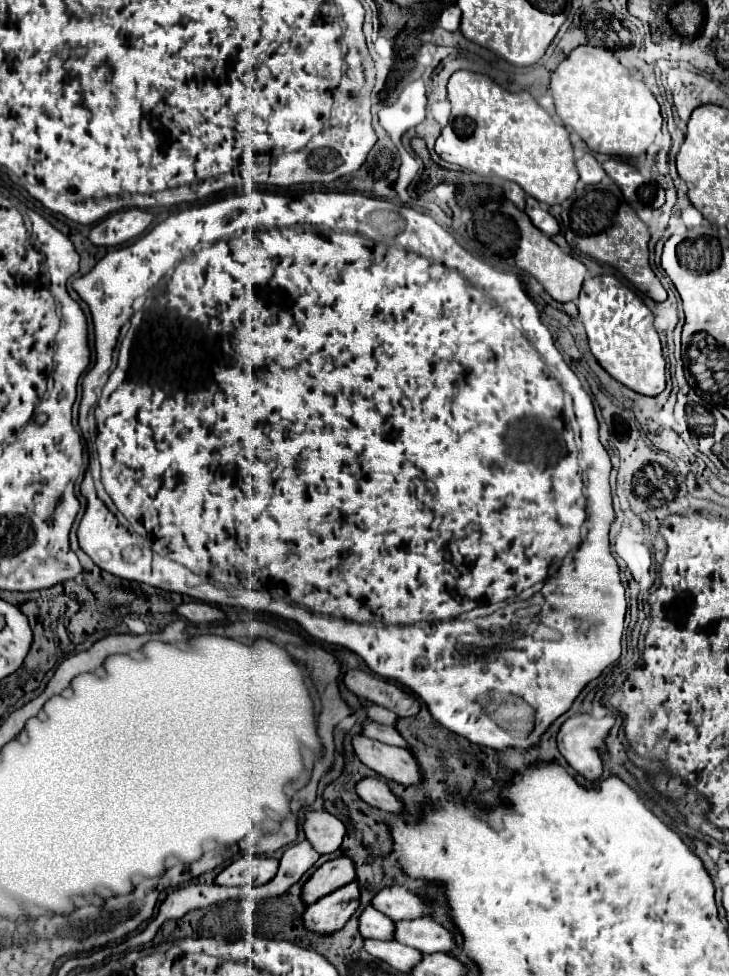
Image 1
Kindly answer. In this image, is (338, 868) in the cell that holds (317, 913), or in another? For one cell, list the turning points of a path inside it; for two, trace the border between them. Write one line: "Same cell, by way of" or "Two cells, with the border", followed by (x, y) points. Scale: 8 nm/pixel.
Two cells, with the border (308, 906), (355, 880)

